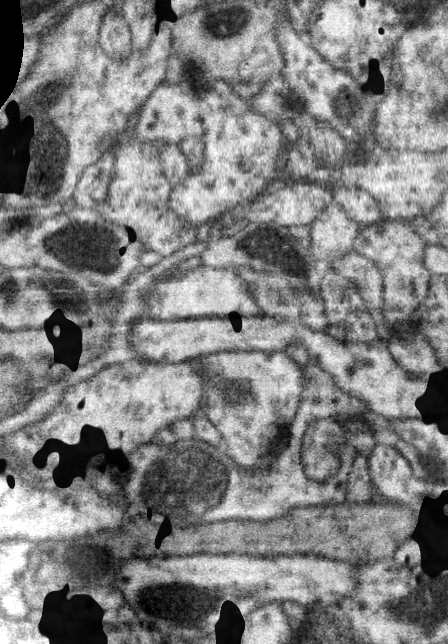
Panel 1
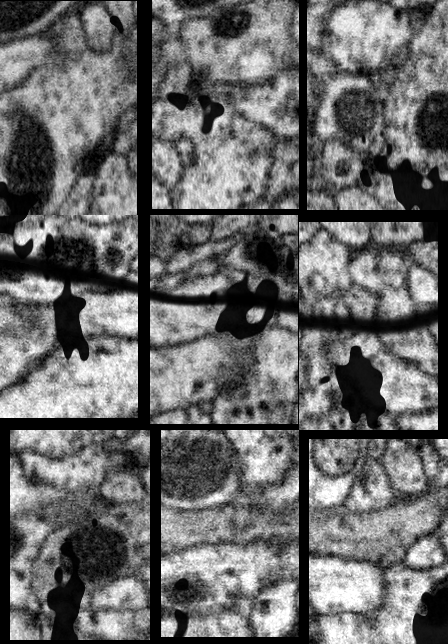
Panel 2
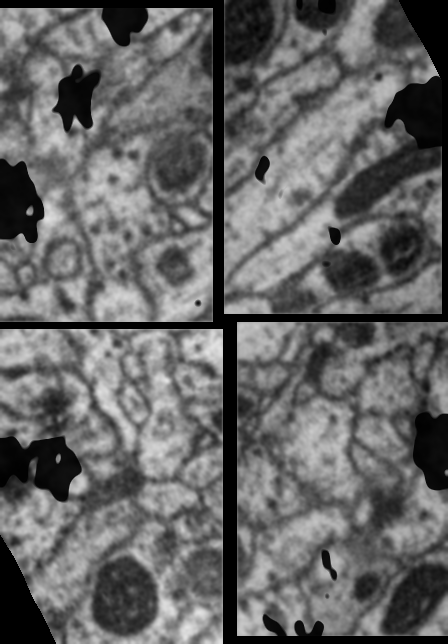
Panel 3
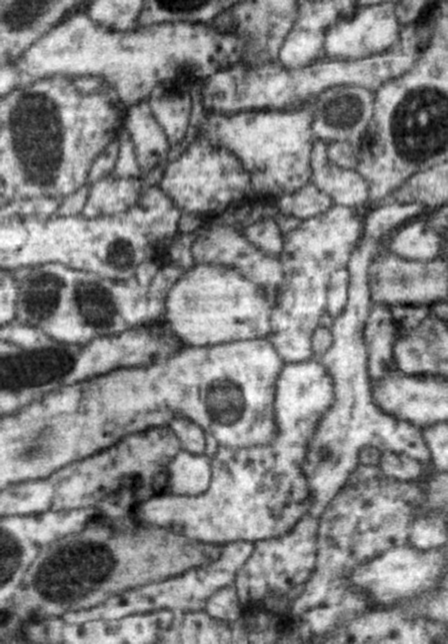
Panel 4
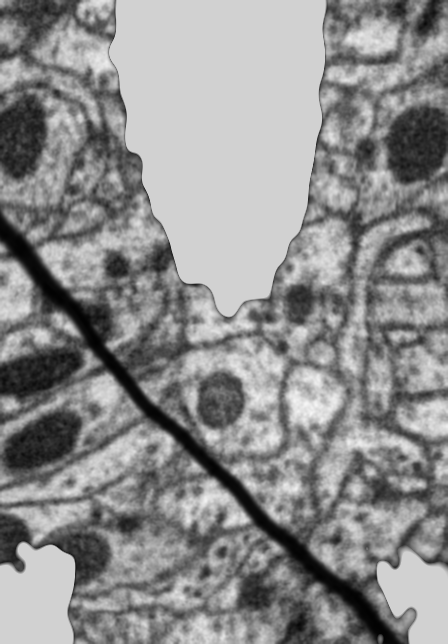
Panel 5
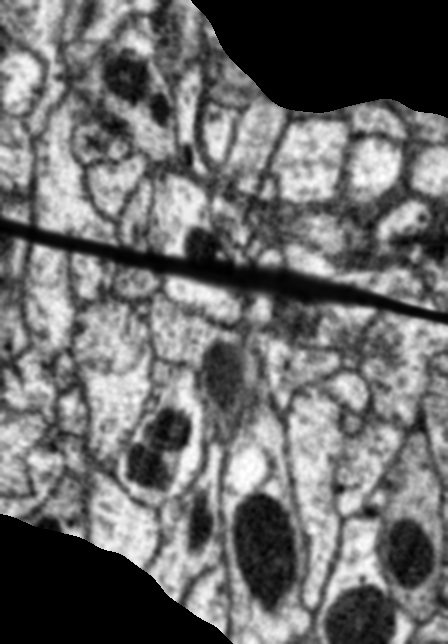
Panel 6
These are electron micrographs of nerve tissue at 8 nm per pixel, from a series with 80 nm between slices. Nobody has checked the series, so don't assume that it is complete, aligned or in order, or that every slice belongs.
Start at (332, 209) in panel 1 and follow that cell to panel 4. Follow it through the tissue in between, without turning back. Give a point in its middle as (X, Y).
(320, 246)

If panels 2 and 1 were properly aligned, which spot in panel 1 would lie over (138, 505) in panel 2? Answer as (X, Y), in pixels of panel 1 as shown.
(128, 516)

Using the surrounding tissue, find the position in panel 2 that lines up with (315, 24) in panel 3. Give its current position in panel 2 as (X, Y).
(18, 526)

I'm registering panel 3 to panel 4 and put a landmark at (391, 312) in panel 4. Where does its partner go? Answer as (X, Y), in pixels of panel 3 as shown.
(72, 411)

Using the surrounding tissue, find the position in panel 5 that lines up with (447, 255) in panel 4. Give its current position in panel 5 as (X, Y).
(446, 275)

